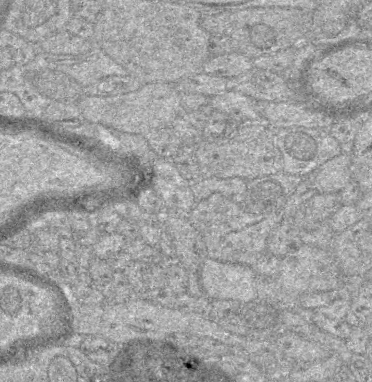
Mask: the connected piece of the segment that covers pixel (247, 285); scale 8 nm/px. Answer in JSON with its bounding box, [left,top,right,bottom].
[199,257,257,304]

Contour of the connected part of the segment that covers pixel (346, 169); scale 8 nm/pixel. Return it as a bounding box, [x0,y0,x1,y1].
[304,148,352,193]

